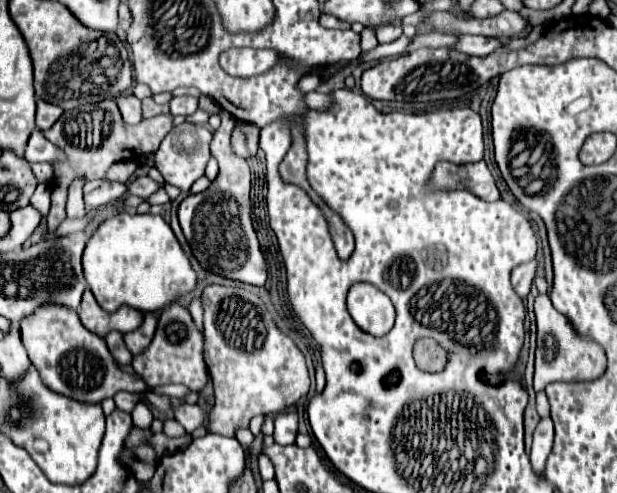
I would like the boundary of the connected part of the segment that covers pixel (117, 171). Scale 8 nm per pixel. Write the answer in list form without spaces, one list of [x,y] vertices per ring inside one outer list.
[[[132,160],[130,162],[118,162],[108,170],[106,178],[108,180],[118,180],[118,182],[128,182],[128,178],[134,174],[136,168],[138,168],[138,162],[132,162]]]

